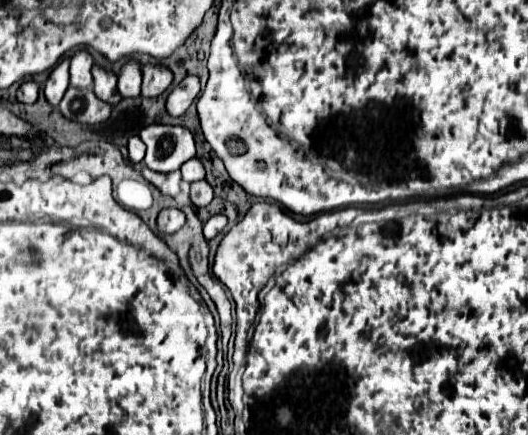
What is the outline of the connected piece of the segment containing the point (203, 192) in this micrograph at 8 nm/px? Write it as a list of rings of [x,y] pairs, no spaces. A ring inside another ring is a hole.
[[[207,180],[193,182],[193,184],[191,184],[191,202],[193,202],[197,208],[207,206],[211,200],[213,200],[213,188],[207,184]]]

